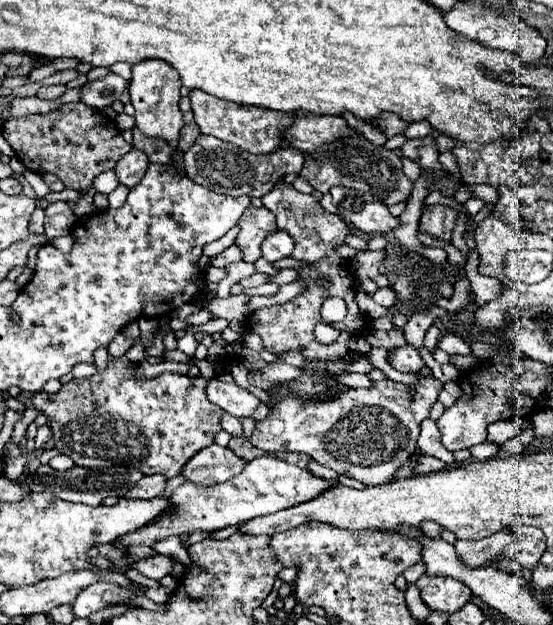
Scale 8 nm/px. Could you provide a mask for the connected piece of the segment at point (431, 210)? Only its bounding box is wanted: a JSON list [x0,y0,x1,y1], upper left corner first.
[419,206,457,242]

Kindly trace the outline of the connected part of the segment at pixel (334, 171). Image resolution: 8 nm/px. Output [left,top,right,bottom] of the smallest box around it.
[299,134,413,206]

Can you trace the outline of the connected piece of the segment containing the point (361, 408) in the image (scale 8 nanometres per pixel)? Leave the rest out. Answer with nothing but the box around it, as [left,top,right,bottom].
[249,374,443,486]

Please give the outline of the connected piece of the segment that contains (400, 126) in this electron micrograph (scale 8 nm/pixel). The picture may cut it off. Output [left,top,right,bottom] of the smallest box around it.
[373,112,409,138]

